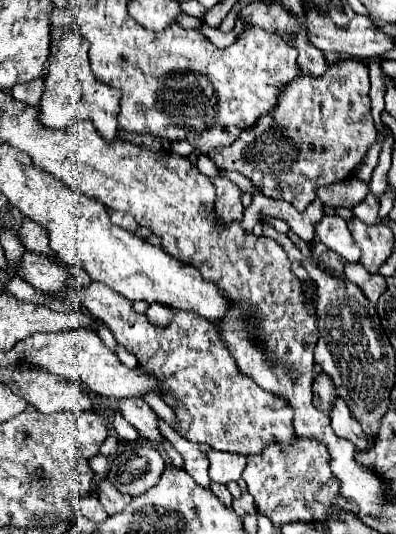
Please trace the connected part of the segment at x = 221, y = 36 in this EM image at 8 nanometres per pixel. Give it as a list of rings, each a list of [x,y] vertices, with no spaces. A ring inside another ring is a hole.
[[[204,26],[204,28],[200,28],[218,48],[222,48],[222,46],[230,46],[234,40],[236,40],[236,30],[232,28],[230,32],[222,32],[222,30],[218,30],[218,28],[210,28],[210,26]]]

